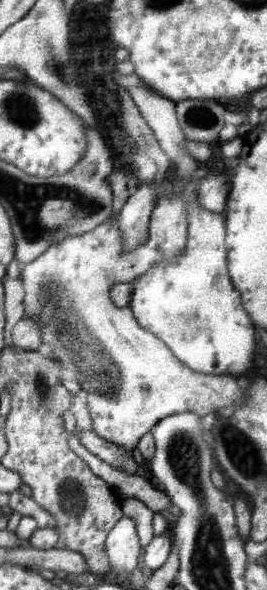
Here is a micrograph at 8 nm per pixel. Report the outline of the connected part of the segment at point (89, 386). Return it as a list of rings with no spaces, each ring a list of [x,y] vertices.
[[[181,191],[170,194],[170,196],[159,195],[159,199],[151,212],[146,242],[135,249],[129,251],[123,249],[123,234],[118,226],[116,216],[112,216],[106,219],[103,223],[100,223],[96,228],[89,230],[87,233],[62,239],[58,244],[53,244],[51,247],[48,247],[42,254],[40,254],[40,256],[37,256],[30,262],[30,264],[20,266],[20,276],[25,290],[25,297],[23,298],[25,316],[41,320],[43,327],[41,330],[41,340],[49,343],[53,347],[53,356],[65,367],[66,372],[70,372],[81,384],[81,387],[85,392],[87,407],[92,419],[92,431],[108,442],[119,444],[128,452],[132,452],[140,442],[140,437],[150,431],[159,420],[166,418],[166,415],[170,416],[187,411],[202,418],[206,414],[210,414],[210,412],[217,412],[217,408],[226,408],[226,406],[234,406],[234,404],[243,404],[243,400],[245,400],[245,390],[241,381],[228,374],[202,374],[201,372],[190,370],[190,368],[172,354],[172,351],[162,342],[162,340],[151,332],[148,332],[145,328],[142,328],[141,325],[137,323],[130,307],[120,308],[108,298],[108,292],[110,292],[110,287],[113,284],[116,284],[117,282],[130,283],[133,280],[136,280],[136,277],[139,277],[150,270],[150,268],[158,266],[160,261],[167,261],[168,259],[174,258],[185,249],[187,243],[187,208],[185,206],[187,206],[187,204],[183,200],[185,200],[185,196]]]

